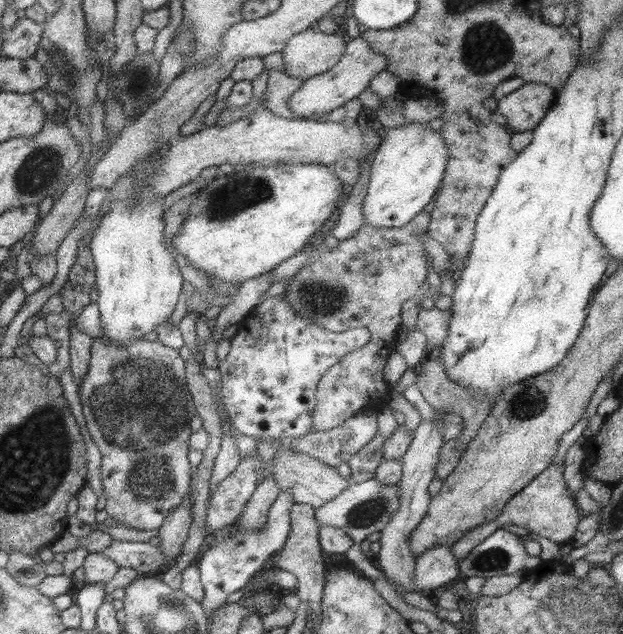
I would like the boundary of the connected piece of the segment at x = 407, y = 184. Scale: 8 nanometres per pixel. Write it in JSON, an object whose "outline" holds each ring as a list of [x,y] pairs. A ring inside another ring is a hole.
{"outline":[[[412,123],[396,128],[381,127],[382,139],[370,162],[368,189],[362,217],[370,227],[402,227],[432,201],[440,187],[448,149],[436,123]]]}

